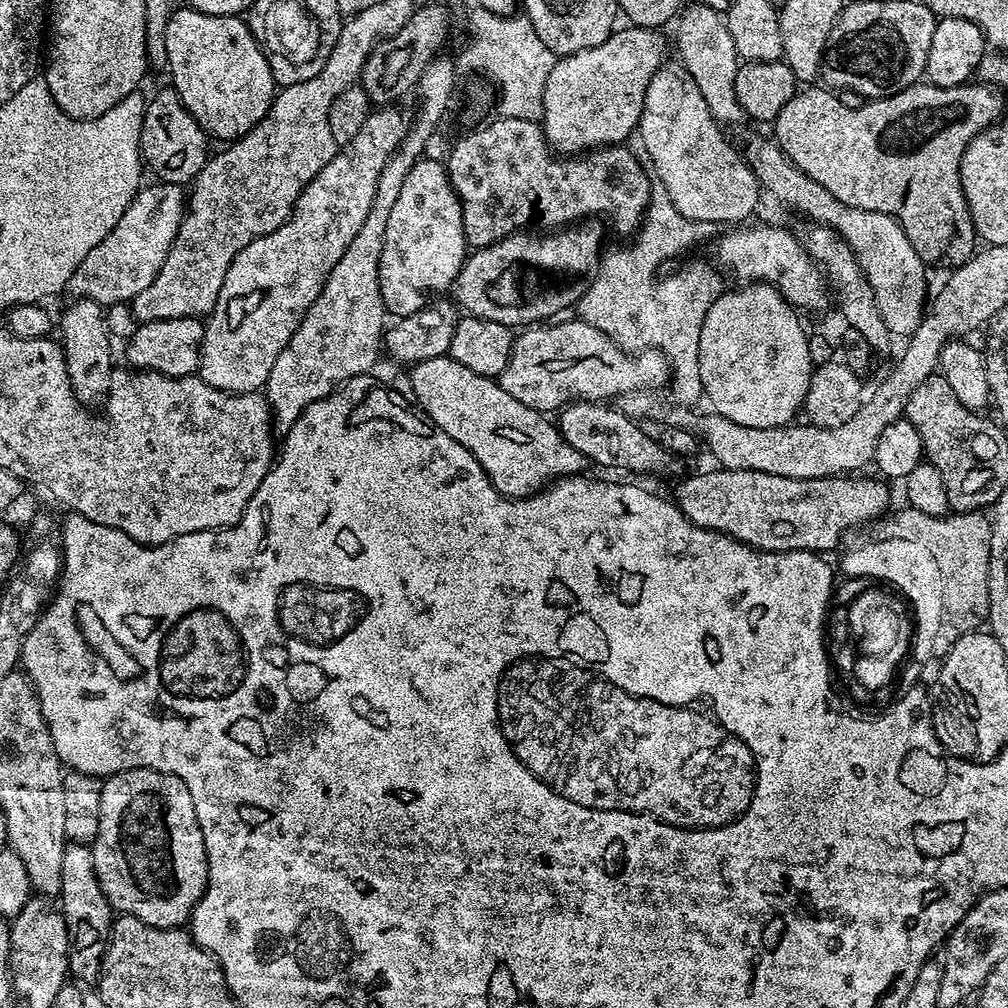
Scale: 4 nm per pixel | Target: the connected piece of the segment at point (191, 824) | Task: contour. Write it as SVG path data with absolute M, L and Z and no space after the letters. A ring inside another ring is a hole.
M131 768L125 772L115 772L114 775L107 777L102 783L102 818L98 822L98 834L90 847L92 857L94 858L94 874L98 874L98 882L102 886L102 894L106 894L109 906L117 913L133 916L155 928L179 928L187 925L192 919L192 912L196 908L196 903L204 897L204 891L208 889L208 859L206 858L206 846L202 838L202 830L198 826L198 814L194 814L194 798L190 798L190 790L186 790L186 782L182 782L177 776L172 776L169 772L159 772L158 770L150 770L149 768Z

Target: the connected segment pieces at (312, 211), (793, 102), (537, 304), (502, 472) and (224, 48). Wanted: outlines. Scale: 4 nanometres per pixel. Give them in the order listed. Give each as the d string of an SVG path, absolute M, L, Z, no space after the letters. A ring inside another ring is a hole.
M388 106L369 111L362 130L358 130L352 141L339 145L334 158L330 158L330 162L326 162L326 166L322 166L322 170L302 190L288 220L282 222L278 230L256 238L250 246L238 250L234 262L230 262L230 270L226 270L226 282L222 282L222 290L218 290L216 304L204 324L198 375L207 384L223 392L260 392L267 385L270 370L274 370L274 362L278 362L278 354L286 350L302 318L306 318L306 310L310 310L318 294L322 294L322 286L326 278L330 278L330 270L338 266L338 258L346 254L346 246L354 242L362 222L366 222L366 214L370 214L370 206L374 204L374 190L378 190L378 174L382 174L382 166L386 166L408 132L409 117L392 111L396 110Z
M917 82L893 96L872 98L861 103L864 104L861 108L851 108L850 105L843 104L839 100L841 97L835 91L824 86L819 86L820 88L812 87L816 86L805 87L808 88L805 92L804 89L797 91L796 95L790 98L790 102L786 102L786 106L782 106L782 110L776 115L774 121L774 127L776 127L774 139L781 150L788 155L792 165L798 170L802 170L814 182L818 182L818 186L822 186L822 190L829 192L838 202L858 210L870 210L871 212L881 212L887 216L893 216L900 223L900 228L906 234L906 238L910 238L910 246L914 246L918 258L922 258L925 265L941 264L942 267L948 268L947 270L955 270L961 268L966 261L971 260L978 248L978 237L962 190L960 163L962 162L962 154L966 152L966 146L972 139L1005 115L1005 97L997 89L979 82L969 82L958 86L950 86L949 88L939 88L927 82Z
M589 218L561 227L559 230L548 230L543 234L536 234L540 236L531 236L531 231L521 230L490 246L475 249L465 259L462 270L458 270L456 280L450 289L451 299L467 315L486 318L490 322L502 322L509 326L517 326L516 324L536 326L541 322L551 321L561 315L559 312L563 308L568 308L571 304L573 307L579 301L586 287L585 281L600 267L602 259L600 247L604 244L603 227L605 228L605 225L599 219ZM532 268L544 280L532 280Z
M450 355L413 364L410 375L419 411L441 428L447 439L474 454L478 466L502 495L530 496L559 477L585 471L584 456L562 438L559 427L553 421L551 424L545 413L510 398L493 377L474 374Z
M177 7L166 26L166 58L167 71L172 72L171 87L176 89L178 98L182 98L186 110L190 110L200 129L213 141L240 139L251 128L258 126L272 108L272 99L278 91L276 79L272 76L260 43L239 15L215 16L199 12L196 8Z

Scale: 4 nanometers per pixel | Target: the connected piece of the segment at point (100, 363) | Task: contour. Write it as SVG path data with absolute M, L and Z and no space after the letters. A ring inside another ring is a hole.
M76 298L73 304L58 316L58 328L64 331L62 347L64 349L64 361L68 370L68 377L72 383L72 389L81 404L92 410L103 405L108 399L108 391L112 385L112 343L114 337L108 330L108 317L105 309L87 298Z

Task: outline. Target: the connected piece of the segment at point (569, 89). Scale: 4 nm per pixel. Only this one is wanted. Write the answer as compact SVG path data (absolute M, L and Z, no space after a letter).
M620 26L613 31L602 46L590 50L578 50L569 56L561 56L546 78L542 127L549 148L557 154L583 154L593 148L620 146L628 135L637 131L640 116L644 112L646 86L660 65L665 63L664 40L659 31L651 28Z

